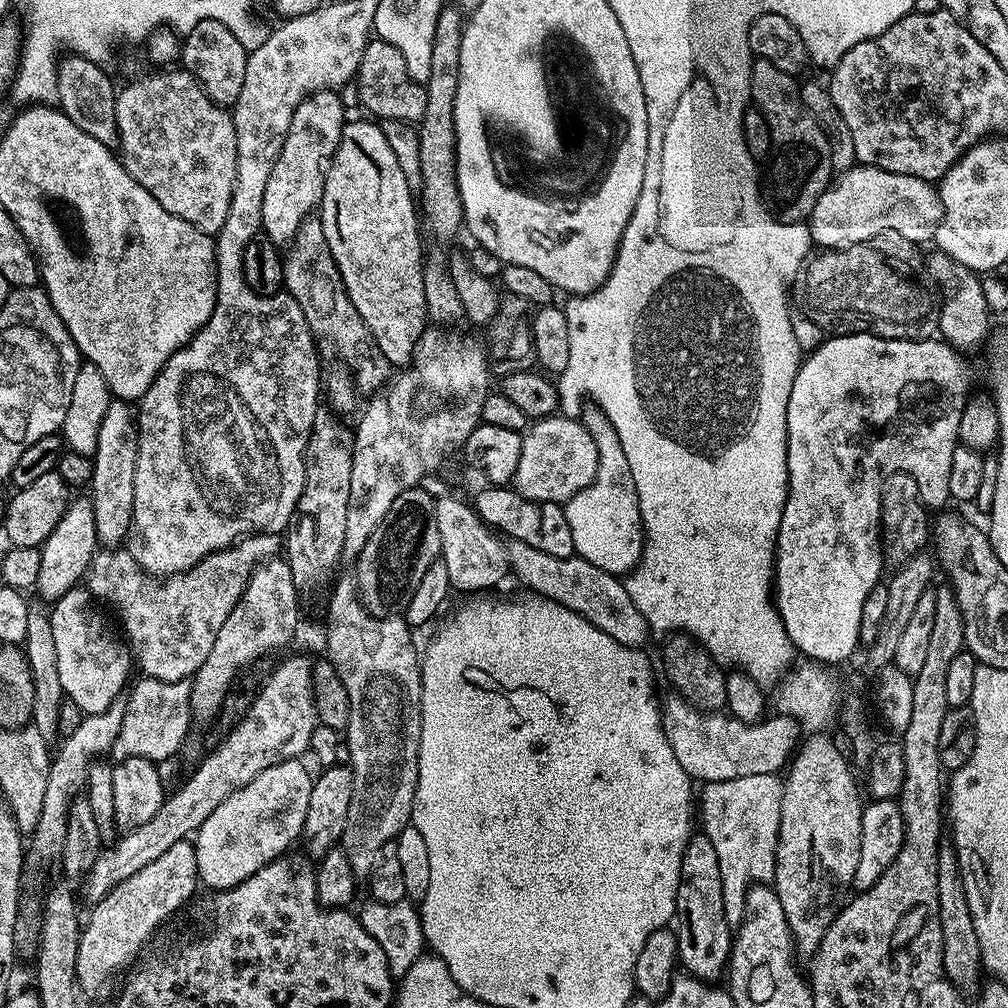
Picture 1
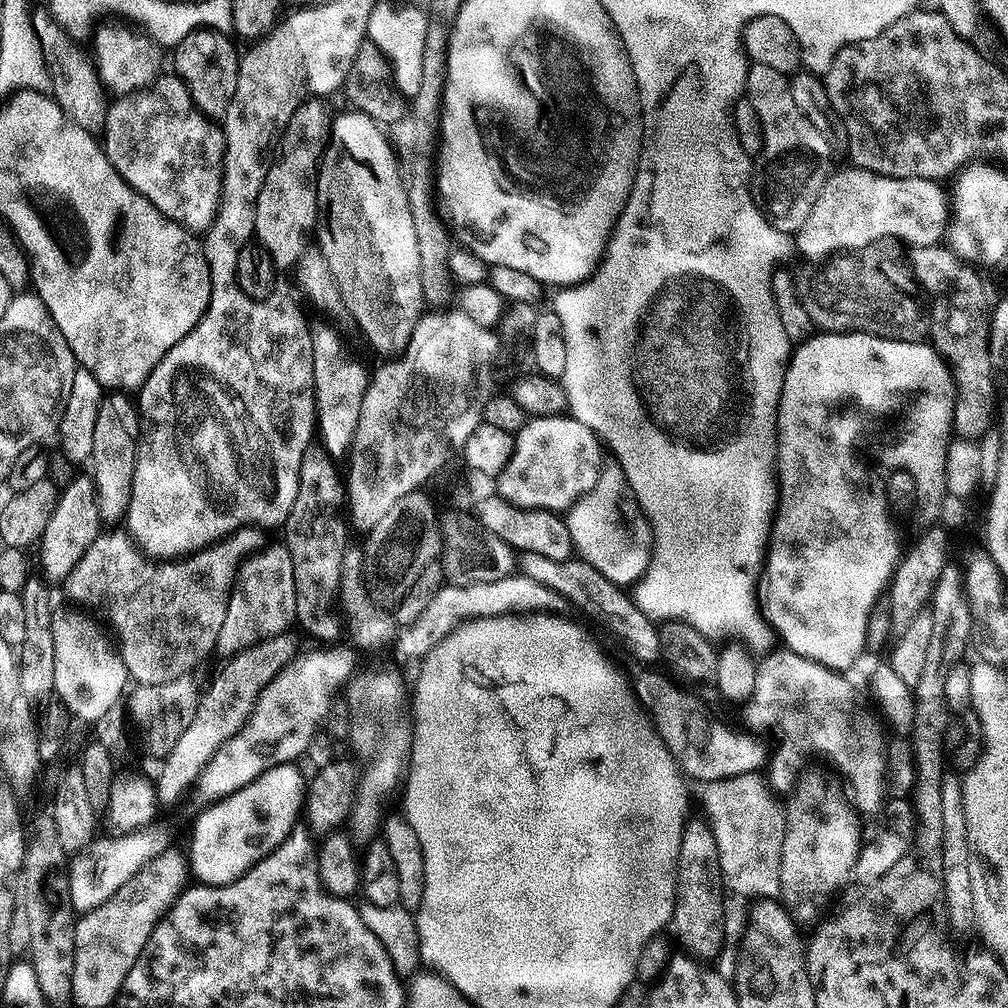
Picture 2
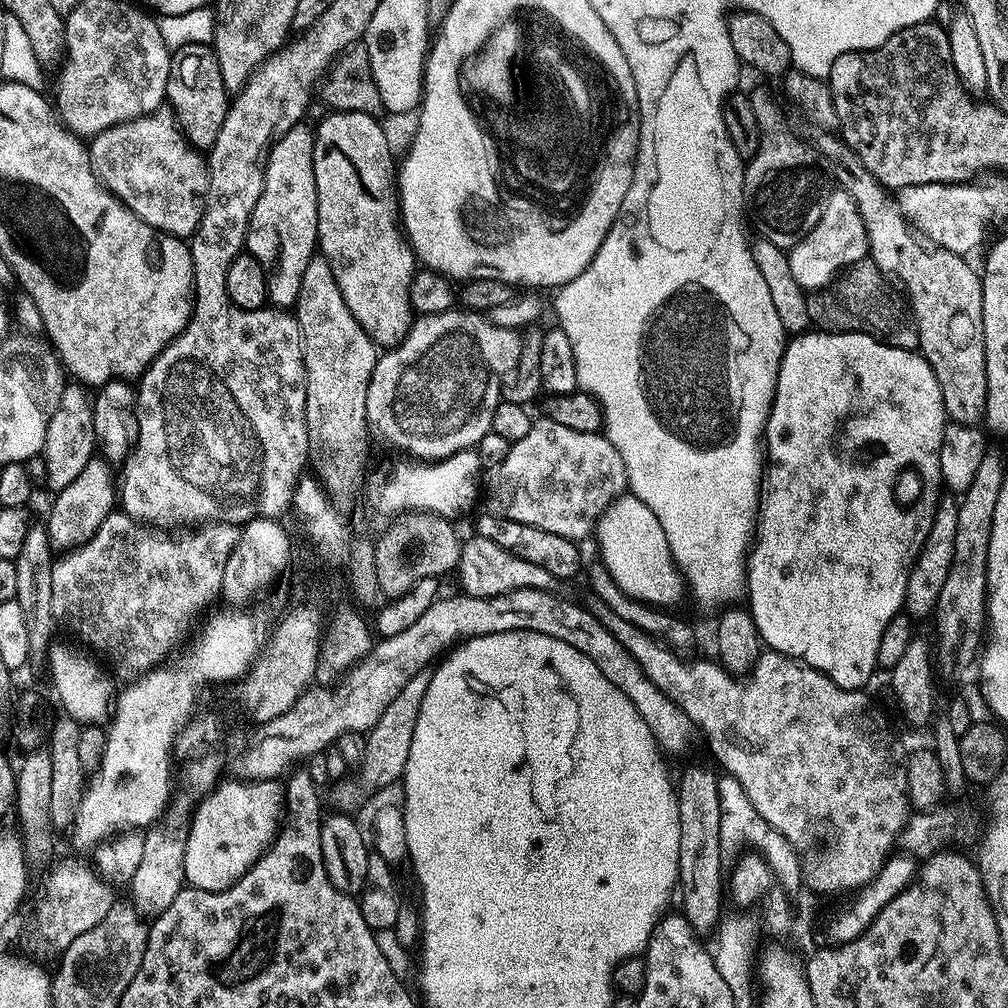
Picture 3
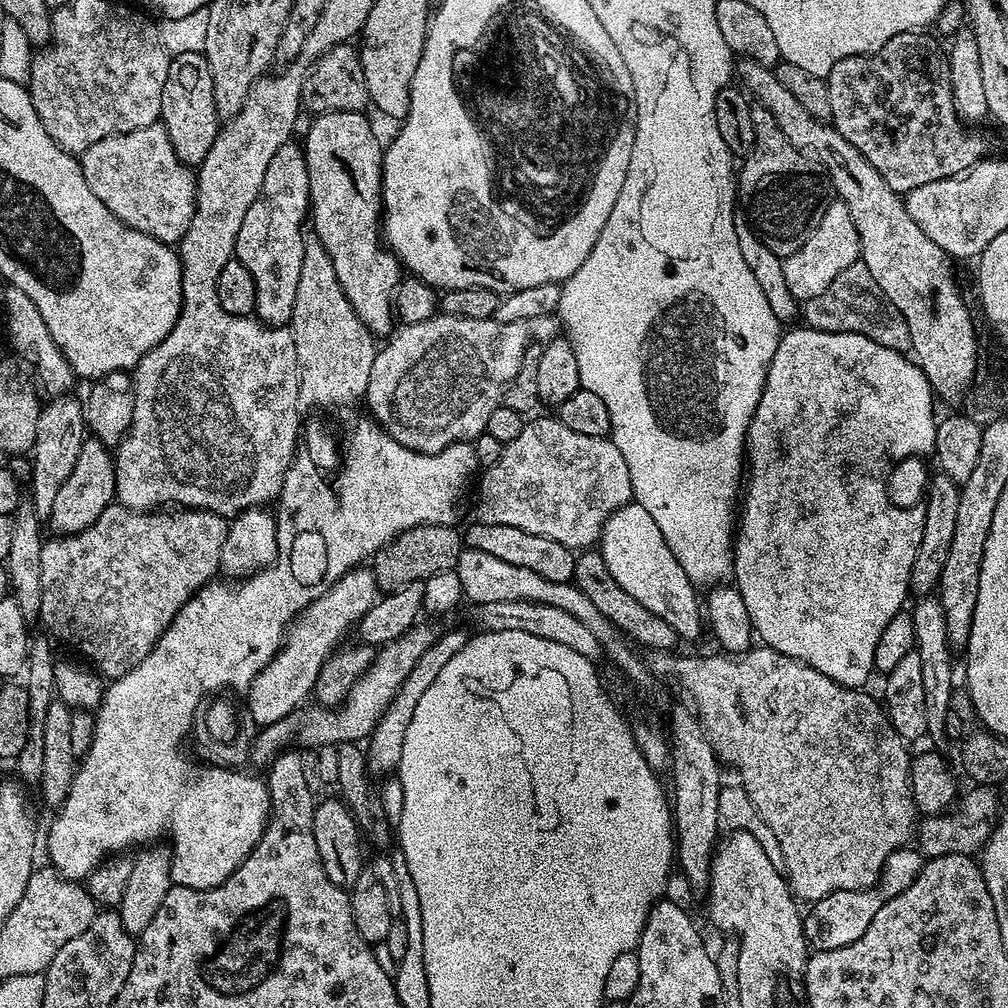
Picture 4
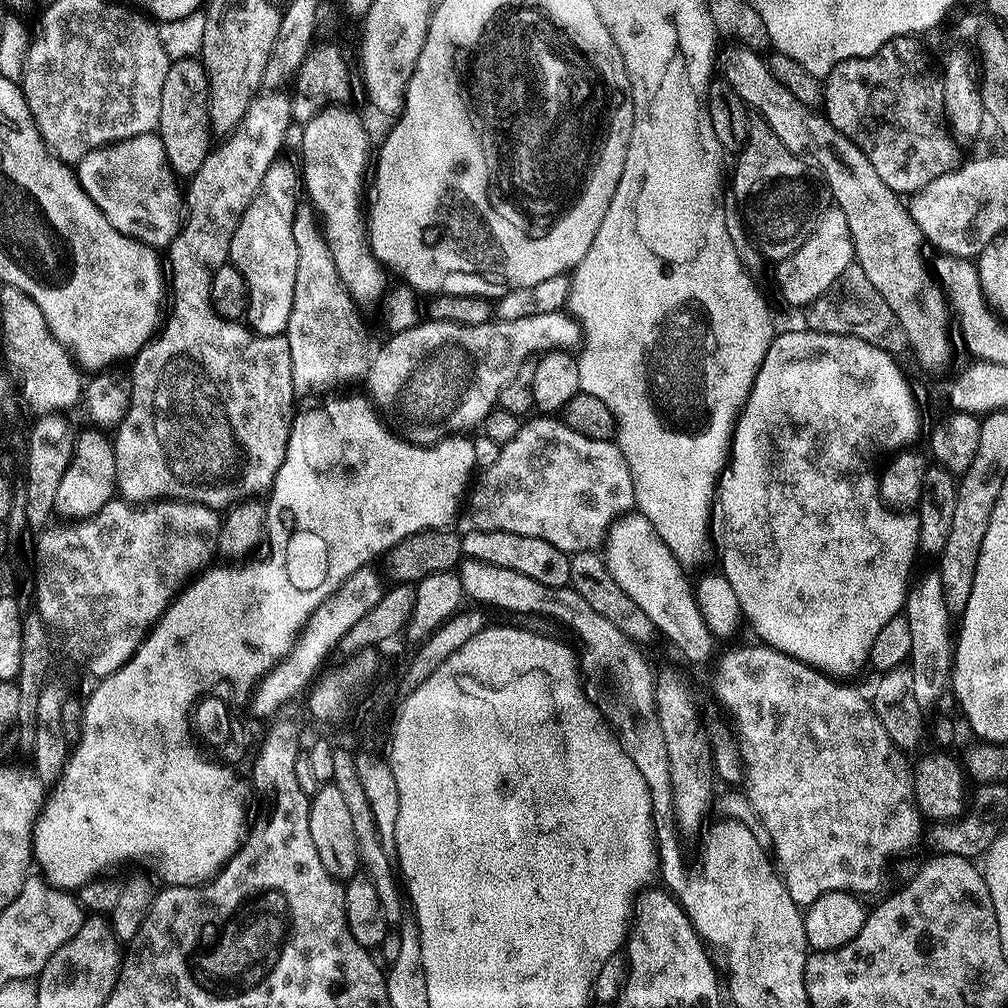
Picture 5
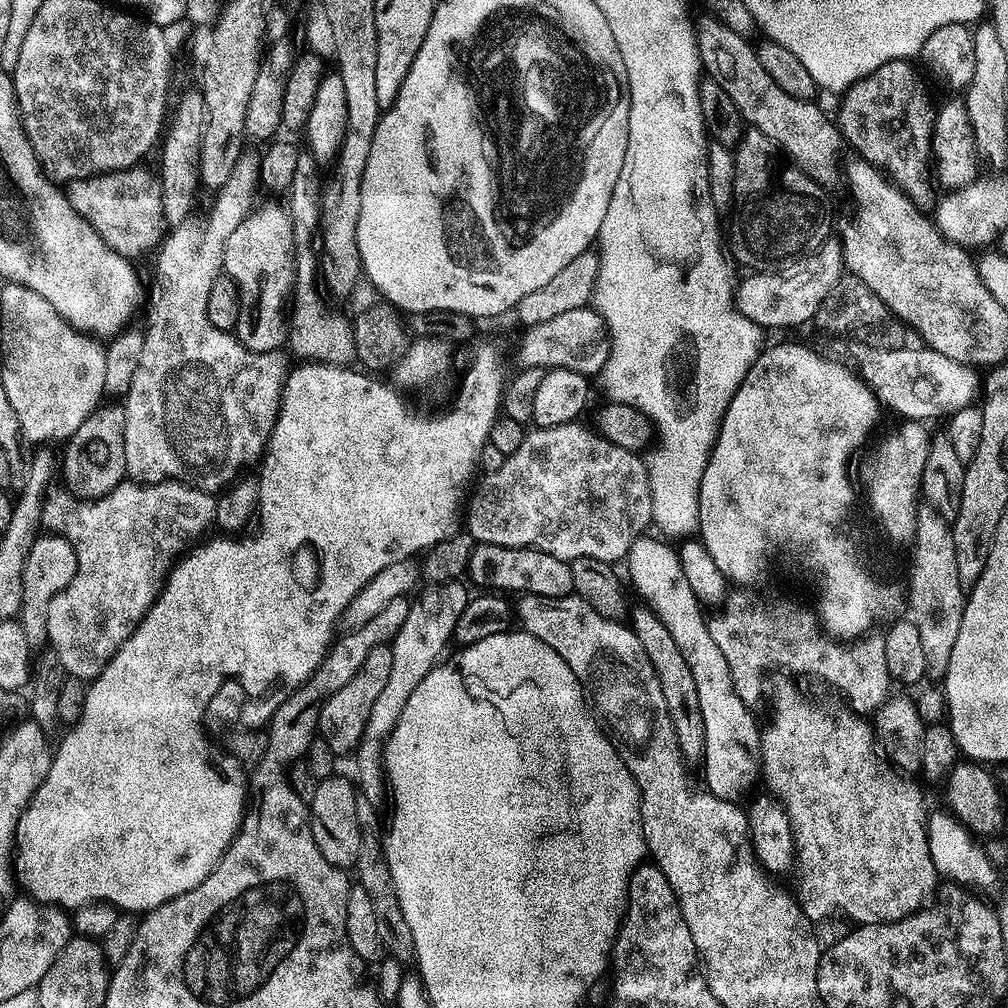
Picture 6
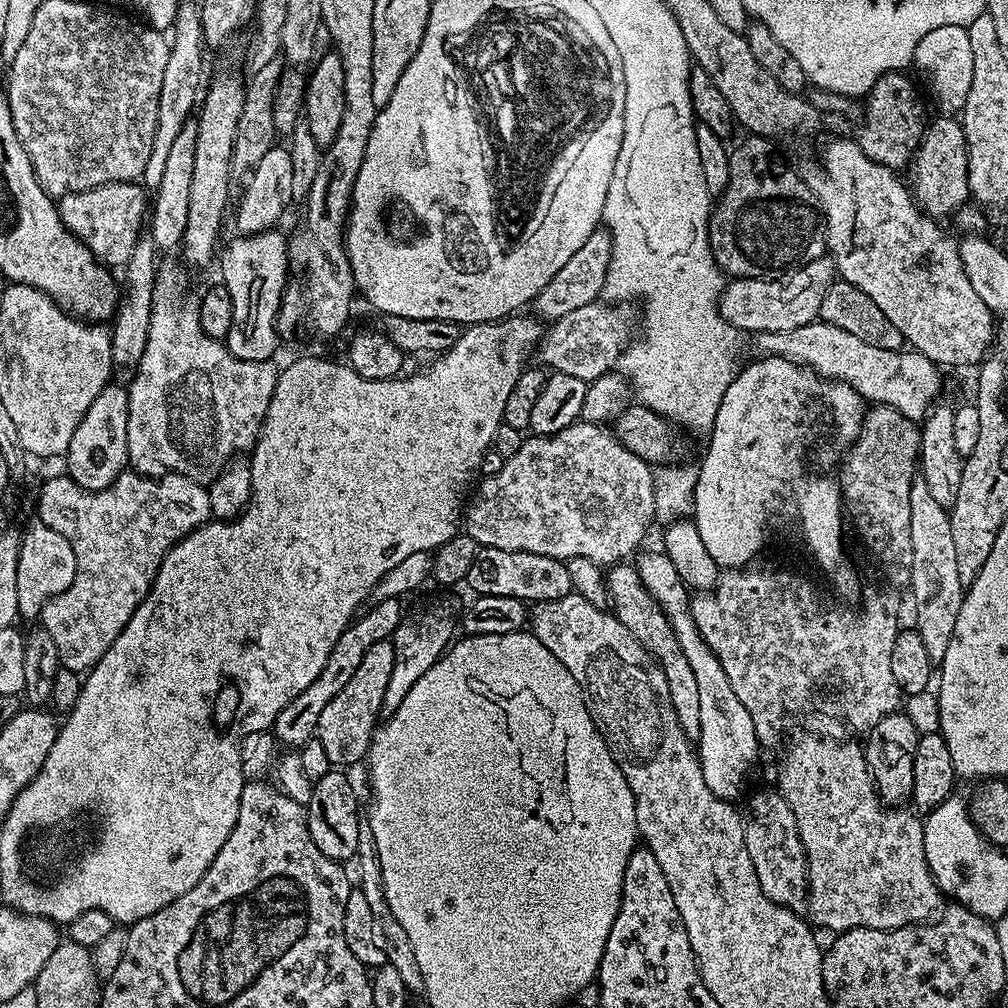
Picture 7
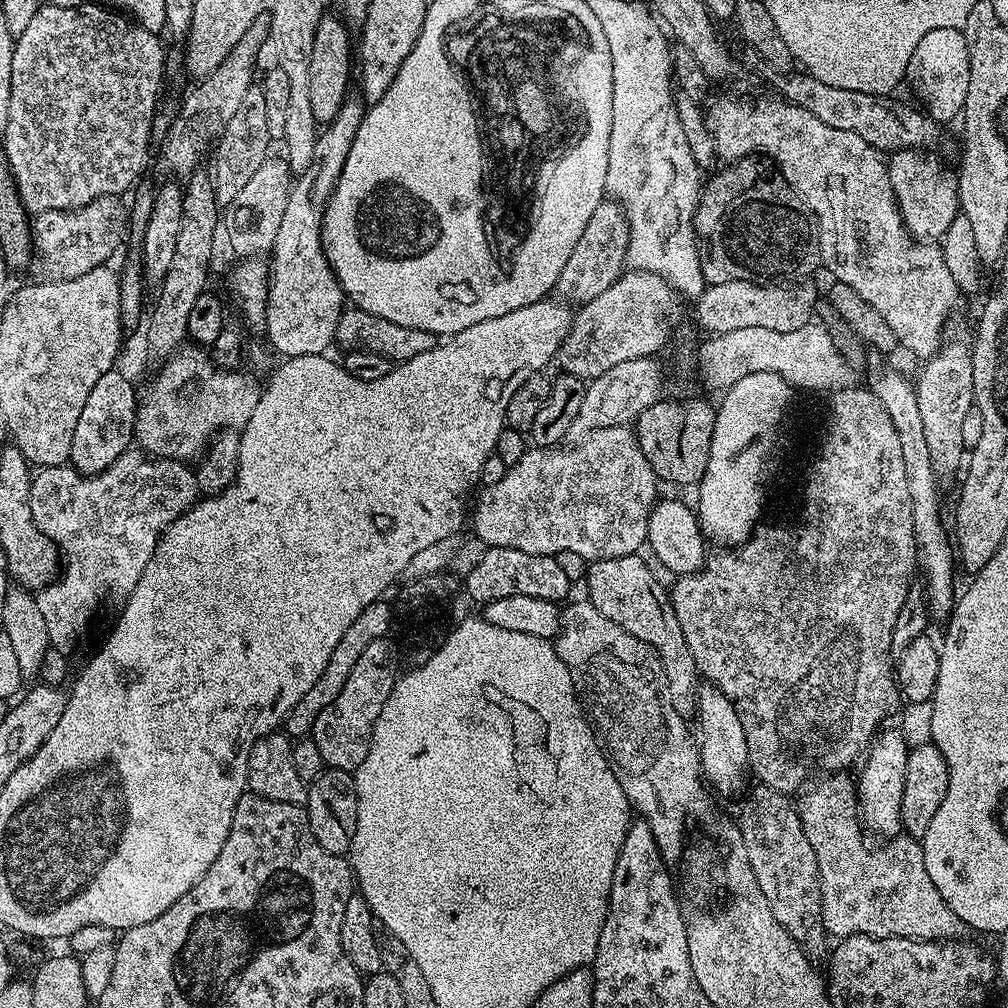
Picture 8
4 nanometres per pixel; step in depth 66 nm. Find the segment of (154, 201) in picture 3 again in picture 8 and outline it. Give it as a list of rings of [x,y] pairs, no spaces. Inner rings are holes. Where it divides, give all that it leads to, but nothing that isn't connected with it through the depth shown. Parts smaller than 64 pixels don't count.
[[[103,196],[81,208],[71,208],[69,212],[50,210],[49,212],[39,213],[34,220],[34,264],[37,264],[36,272],[40,275],[37,277],[44,280],[69,280],[75,276],[87,276],[91,268],[107,265],[108,259],[112,256],[112,251],[116,248],[116,243],[119,240],[121,243],[122,240],[119,202],[119,199]]]

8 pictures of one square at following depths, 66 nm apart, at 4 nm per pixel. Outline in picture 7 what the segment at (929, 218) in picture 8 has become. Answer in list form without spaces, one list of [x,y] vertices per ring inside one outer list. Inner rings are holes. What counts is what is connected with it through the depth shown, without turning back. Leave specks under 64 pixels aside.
[[[940,114],[933,124],[931,121],[925,127],[920,146],[912,158],[911,172],[910,191],[917,205],[933,218],[951,217],[969,199],[966,134],[963,123],[955,115]]]

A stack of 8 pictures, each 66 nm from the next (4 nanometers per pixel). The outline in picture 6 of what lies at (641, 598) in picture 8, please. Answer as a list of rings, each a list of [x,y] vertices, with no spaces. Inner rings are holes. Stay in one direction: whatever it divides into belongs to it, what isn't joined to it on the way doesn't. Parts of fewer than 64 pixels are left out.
[[[633,607],[630,612],[630,627],[642,642],[642,650],[650,658],[654,666],[654,674],[658,674],[658,682],[662,682],[662,698],[666,698],[666,710],[670,714],[670,722],[674,722],[674,734],[678,738],[680,753],[685,761],[692,762],[705,755],[706,733],[702,726],[702,706],[698,698],[698,690],[694,687],[694,674],[690,674],[690,666],[686,666],[686,658],[682,658],[682,650],[678,650],[678,642],[674,642],[674,634],[652,613],[651,607]]]

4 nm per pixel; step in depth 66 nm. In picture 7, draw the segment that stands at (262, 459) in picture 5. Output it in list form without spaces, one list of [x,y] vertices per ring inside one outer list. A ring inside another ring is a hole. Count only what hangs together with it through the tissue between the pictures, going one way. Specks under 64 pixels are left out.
[[[168,260],[156,269],[149,334],[141,358],[135,365],[128,390],[126,446],[128,463],[135,471],[149,476],[188,468],[194,472],[214,470],[214,474],[192,474],[192,480],[209,485],[224,470],[224,465],[237,454],[247,453],[256,444],[274,394],[278,368],[272,360],[250,361],[238,358],[224,340],[215,340],[202,330],[198,318],[199,303],[187,296],[188,280],[184,272]]]

